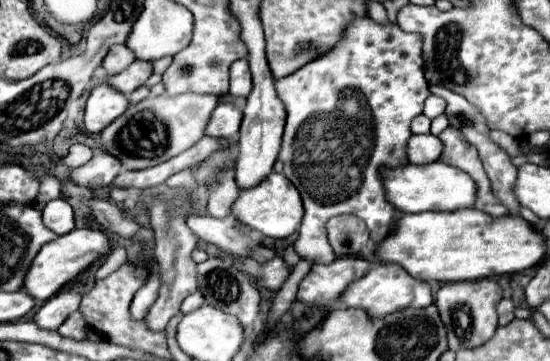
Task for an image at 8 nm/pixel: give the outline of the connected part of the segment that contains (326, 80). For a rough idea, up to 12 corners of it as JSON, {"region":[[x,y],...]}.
{"region":[[354,16],[274,80],[278,158],[304,202],[300,258],[334,260],[352,214],[374,244],[430,94],[420,34]]}

